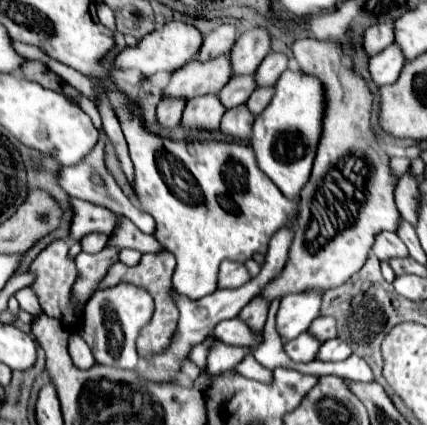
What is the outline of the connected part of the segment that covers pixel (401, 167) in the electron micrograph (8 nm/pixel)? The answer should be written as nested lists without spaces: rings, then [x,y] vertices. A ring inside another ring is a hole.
[[[390,157],[390,171],[394,175],[394,179],[398,181],[400,175],[404,175],[410,167],[410,159],[404,159],[404,157]]]

